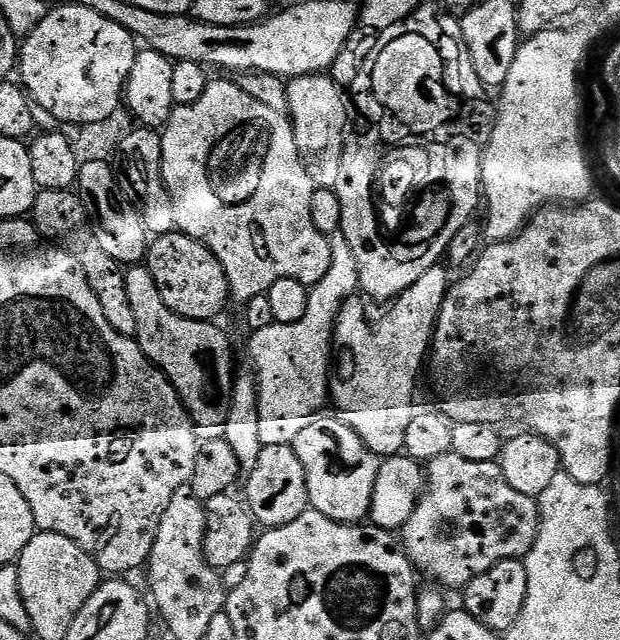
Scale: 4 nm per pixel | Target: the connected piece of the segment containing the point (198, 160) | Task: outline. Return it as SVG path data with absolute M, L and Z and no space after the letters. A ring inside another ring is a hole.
M212 80L208 84L205 95L201 95L197 103L175 106L175 110L171 112L171 118L161 130L161 136L163 139L163 182L173 199L173 215L178 232L192 237L194 241L201 242L219 260L231 288L230 300L232 302L245 303L253 299L253 295L267 293L269 287L277 283L277 279L297 277L301 283L309 287L325 279L325 271L329 271L331 266L331 243L328 234L322 233L314 226L313 217L310 214L310 199L316 188L309 179L309 171L299 154L299 148L295 142L295 129L287 113L273 111L273 107L265 107L265 103L257 103L257 99L250 97L234 80Z

